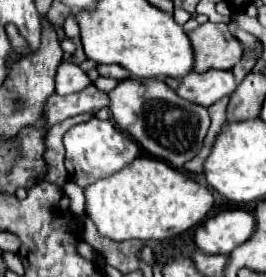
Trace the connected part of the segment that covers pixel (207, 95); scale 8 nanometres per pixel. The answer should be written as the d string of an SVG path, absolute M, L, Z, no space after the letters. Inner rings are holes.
M207 70L203 74L191 72L187 78L179 78L179 86L175 94L179 94L187 102L195 102L201 106L211 106L223 96L231 96L237 84L231 72L223 70Z

